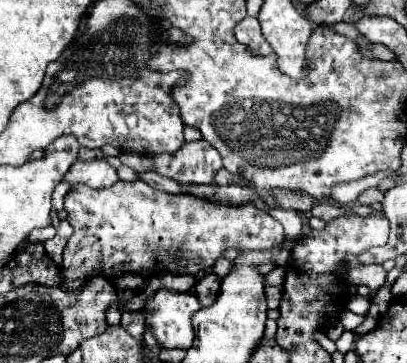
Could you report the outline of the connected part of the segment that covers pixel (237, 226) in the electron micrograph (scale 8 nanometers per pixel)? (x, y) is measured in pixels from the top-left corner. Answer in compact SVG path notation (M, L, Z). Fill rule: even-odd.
M120 181L108 189L92 189L86 185L76 185L64 199L64 209L68 211L68 223L74 227L74 235L64 247L64 263L62 263L62 279L66 289L78 289L90 275L120 275L124 271L154 275L162 271L170 273L190 273L198 275L200 271L214 265L218 257L226 249L272 249L284 241L282 225L268 215L264 209L254 205L242 207L226 207L204 201L194 195L170 195L158 191L144 183L136 181ZM142 211L146 211L146 235L142 235Z

